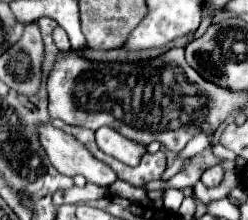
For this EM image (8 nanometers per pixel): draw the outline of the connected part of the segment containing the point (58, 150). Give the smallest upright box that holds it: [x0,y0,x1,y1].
[37,123,117,187]

